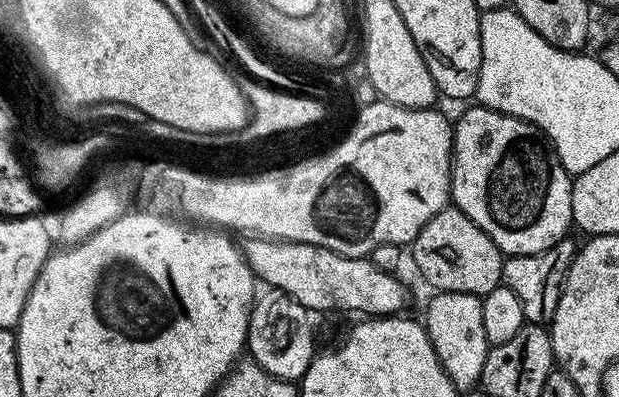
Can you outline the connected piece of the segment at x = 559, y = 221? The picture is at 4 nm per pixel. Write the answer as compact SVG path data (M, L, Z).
M474 106L475 108L467 108L456 119L453 124L451 133L451 194L450 203L454 207L460 208L466 216L473 218L473 222L477 222L477 226L481 226L481 230L485 230L485 234L489 234L489 238L493 238L493 242L499 247L499 251L507 256L528 256L529 254L541 254L545 250L553 247L557 241L564 239L568 235L567 227L572 227L571 218L571 182L572 177L563 168L563 164L557 158L554 148L551 146L550 140L543 135L543 132L529 122L525 122L521 118L513 118L504 112L498 112L492 108L484 108L482 106Z

